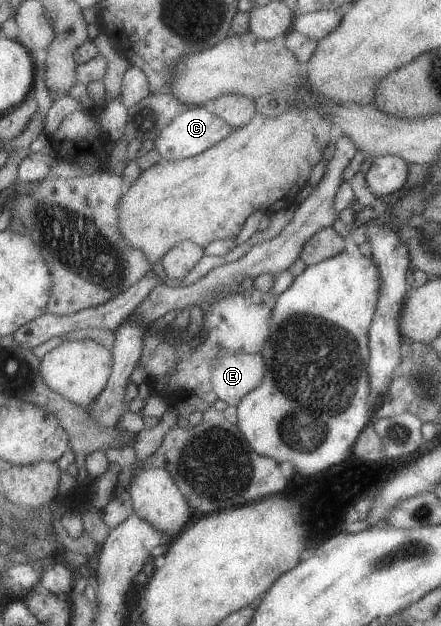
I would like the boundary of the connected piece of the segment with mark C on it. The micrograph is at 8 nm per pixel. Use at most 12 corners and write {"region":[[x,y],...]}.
{"region":[[207,105],[185,107],[154,139],[163,160],[185,159],[233,126]]}

